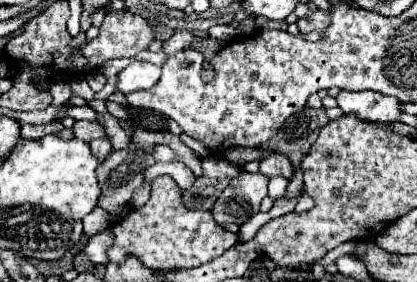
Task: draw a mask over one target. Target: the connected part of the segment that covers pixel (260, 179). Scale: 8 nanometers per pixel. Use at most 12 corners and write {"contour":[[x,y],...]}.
{"contour":[[239,172],[211,208],[219,226],[259,212],[269,178]]}

